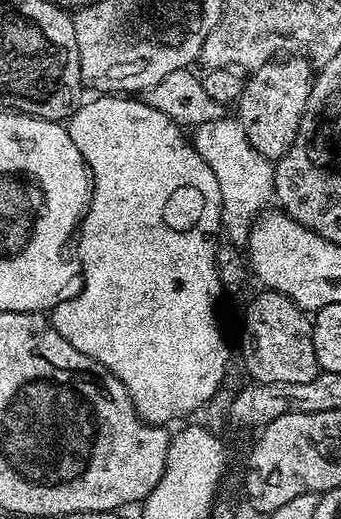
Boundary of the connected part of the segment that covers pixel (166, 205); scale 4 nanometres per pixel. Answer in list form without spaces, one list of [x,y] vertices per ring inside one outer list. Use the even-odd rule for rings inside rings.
[[[99,94],[91,100],[80,103],[69,117],[66,130],[73,138],[73,146],[81,150],[87,167],[91,169],[91,207],[81,221],[77,232],[77,259],[83,273],[83,288],[73,299],[61,302],[50,309],[51,325],[69,342],[69,346],[77,346],[81,354],[89,354],[101,366],[105,366],[120,382],[127,387],[137,414],[148,424],[160,426],[170,425],[170,420],[179,420],[199,407],[210,405],[220,389],[224,387],[223,378],[227,374],[227,340],[219,329],[219,312],[215,307],[219,304],[221,289],[217,270],[215,269],[215,249],[217,239],[215,232],[221,228],[221,186],[217,186],[217,177],[209,166],[205,166],[205,158],[197,154],[194,143],[185,137],[184,129],[174,124],[161,110],[153,110],[146,99],[132,98],[127,94]]]

